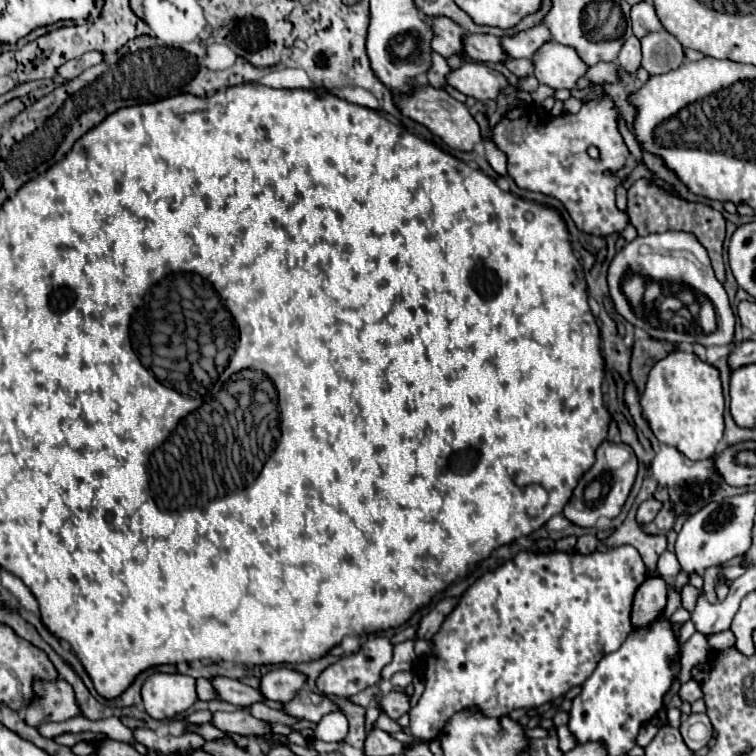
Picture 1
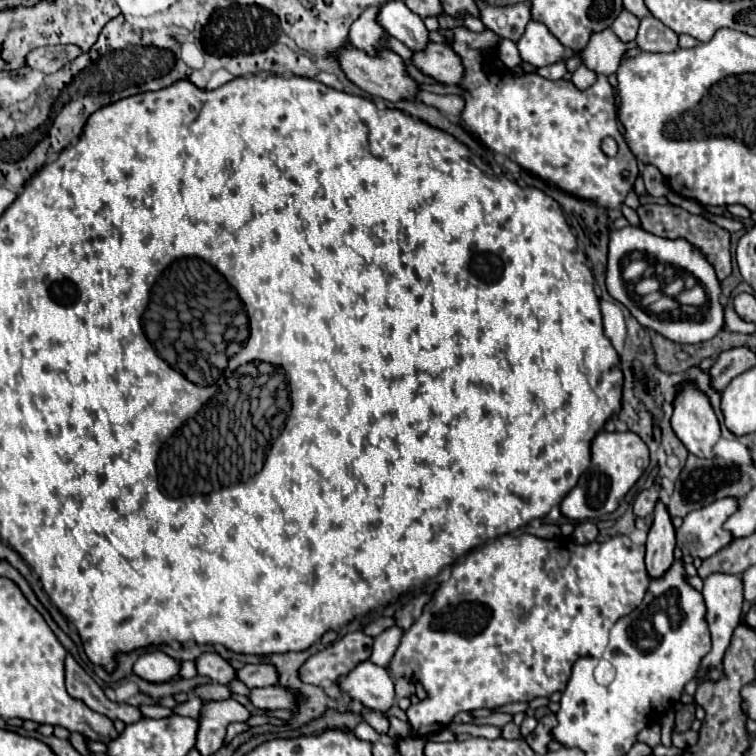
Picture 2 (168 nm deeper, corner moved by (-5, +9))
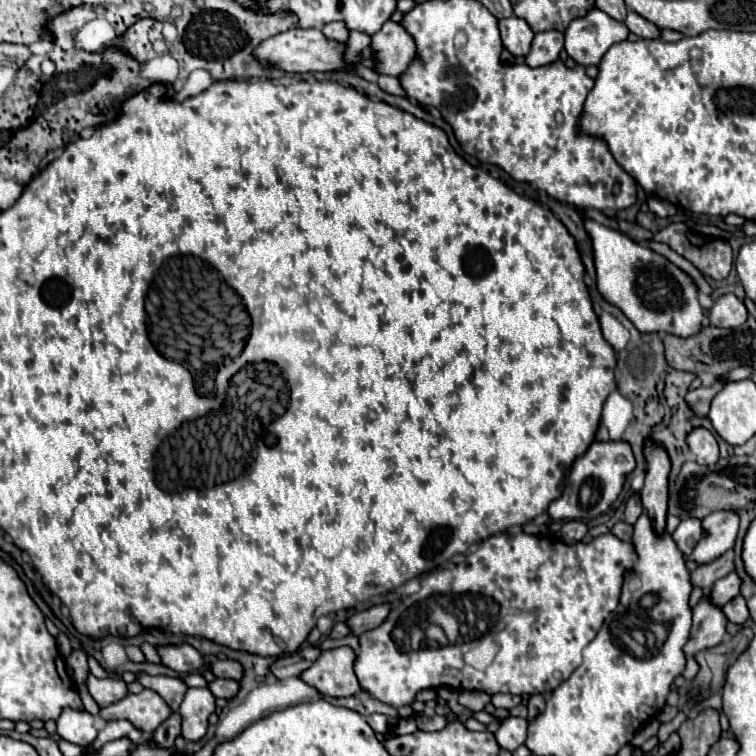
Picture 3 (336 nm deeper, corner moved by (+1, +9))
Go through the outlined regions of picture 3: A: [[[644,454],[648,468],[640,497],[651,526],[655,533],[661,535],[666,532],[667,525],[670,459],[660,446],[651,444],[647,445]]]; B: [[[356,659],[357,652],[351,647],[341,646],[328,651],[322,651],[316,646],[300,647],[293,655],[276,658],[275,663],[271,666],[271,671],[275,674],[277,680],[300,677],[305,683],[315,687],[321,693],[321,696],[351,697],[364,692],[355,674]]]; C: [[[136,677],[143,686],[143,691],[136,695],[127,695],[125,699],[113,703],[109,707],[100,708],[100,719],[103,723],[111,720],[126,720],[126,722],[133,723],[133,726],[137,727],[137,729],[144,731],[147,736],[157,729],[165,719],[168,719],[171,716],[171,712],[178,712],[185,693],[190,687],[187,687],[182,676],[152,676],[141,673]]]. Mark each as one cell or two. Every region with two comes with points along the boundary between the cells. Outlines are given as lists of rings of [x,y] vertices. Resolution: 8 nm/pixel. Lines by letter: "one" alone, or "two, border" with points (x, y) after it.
A: one
B: two, border (322, 651), (316, 661), (299, 676)
C: two, border (144, 688), (154, 690), (172, 711)

